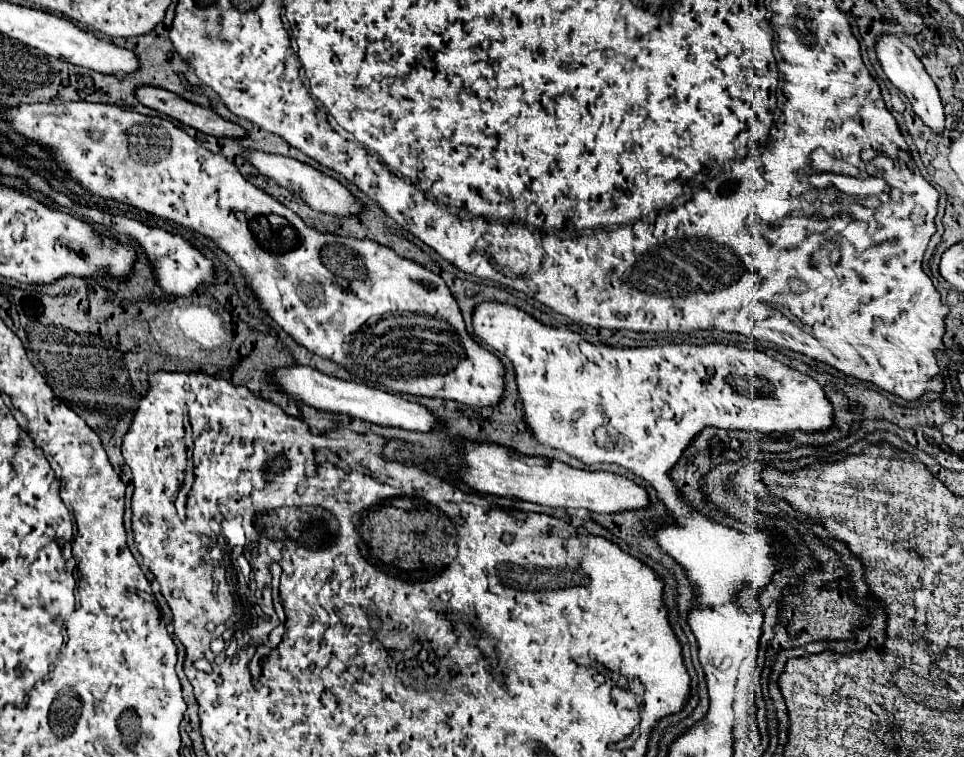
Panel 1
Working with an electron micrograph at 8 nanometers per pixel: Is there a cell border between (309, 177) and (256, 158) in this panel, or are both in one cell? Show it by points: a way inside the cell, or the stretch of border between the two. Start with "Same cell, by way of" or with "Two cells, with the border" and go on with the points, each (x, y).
Same cell, by way of (283, 169)

